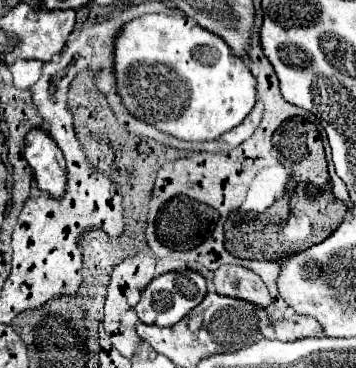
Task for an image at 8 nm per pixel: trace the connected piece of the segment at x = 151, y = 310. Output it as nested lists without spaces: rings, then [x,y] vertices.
[[[184,270],[184,272],[166,272],[158,278],[154,278],[146,290],[142,292],[140,302],[134,306],[138,318],[144,324],[156,324],[156,326],[172,326],[180,322],[192,308],[196,308],[204,296],[206,296],[206,278],[202,278],[194,270]]]

